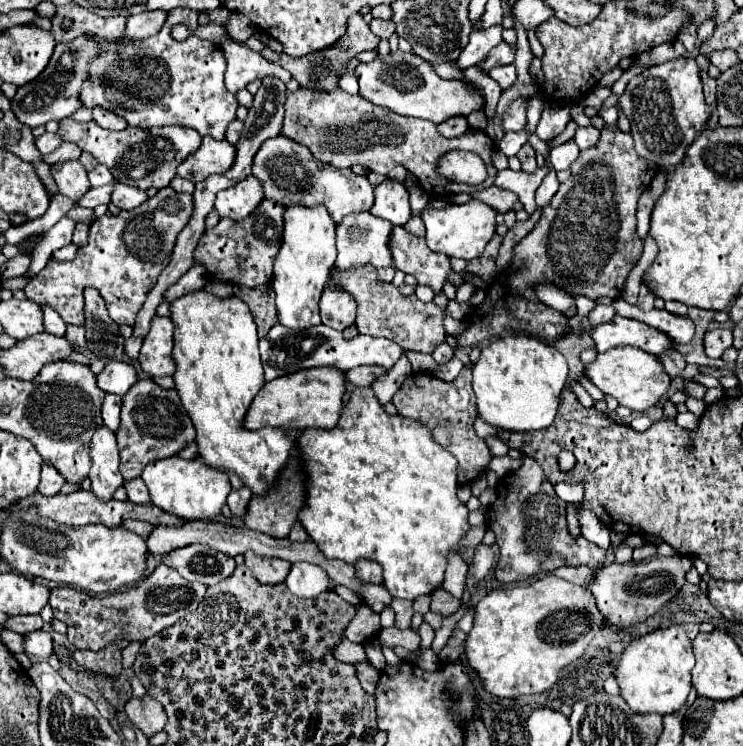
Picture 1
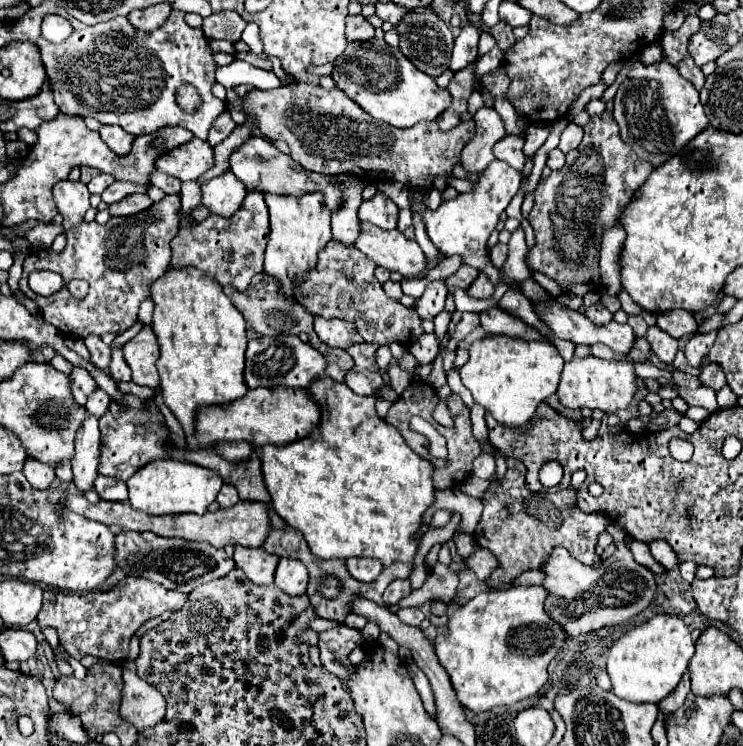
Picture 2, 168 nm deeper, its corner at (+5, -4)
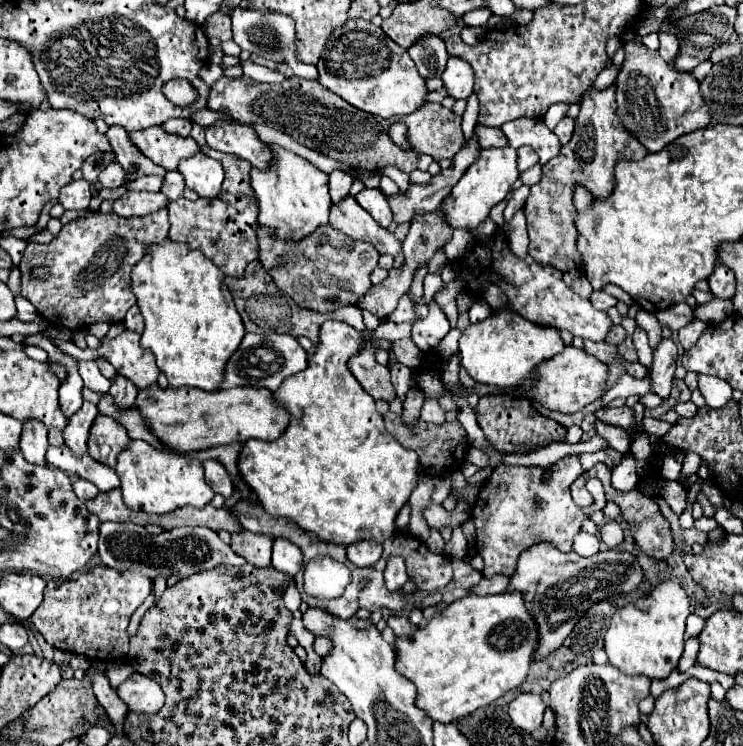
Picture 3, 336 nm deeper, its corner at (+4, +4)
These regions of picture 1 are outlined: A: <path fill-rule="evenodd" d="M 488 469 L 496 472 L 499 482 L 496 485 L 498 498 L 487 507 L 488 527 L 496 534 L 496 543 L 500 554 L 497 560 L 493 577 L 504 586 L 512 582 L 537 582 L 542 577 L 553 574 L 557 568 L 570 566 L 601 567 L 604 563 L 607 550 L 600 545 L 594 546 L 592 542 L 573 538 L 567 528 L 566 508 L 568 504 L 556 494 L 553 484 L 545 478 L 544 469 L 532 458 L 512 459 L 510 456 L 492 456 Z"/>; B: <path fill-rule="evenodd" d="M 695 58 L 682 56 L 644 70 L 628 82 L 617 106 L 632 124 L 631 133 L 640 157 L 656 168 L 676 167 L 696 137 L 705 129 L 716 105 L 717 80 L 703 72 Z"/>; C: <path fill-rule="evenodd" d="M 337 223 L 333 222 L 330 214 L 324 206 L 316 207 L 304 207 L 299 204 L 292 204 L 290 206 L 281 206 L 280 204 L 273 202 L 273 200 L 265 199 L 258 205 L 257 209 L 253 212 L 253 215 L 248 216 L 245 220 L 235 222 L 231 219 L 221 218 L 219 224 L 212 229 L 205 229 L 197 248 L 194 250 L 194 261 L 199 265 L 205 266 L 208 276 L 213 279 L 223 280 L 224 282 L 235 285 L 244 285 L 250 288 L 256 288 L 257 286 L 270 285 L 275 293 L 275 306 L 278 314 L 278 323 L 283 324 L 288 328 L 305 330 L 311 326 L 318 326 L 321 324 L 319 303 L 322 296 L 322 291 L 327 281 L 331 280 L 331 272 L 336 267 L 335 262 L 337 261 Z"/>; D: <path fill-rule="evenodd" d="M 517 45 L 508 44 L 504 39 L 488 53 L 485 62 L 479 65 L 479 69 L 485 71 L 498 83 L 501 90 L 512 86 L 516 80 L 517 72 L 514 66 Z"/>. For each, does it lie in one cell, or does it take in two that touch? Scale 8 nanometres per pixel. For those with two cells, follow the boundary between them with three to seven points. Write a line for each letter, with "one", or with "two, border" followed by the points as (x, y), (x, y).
A: two, border (523, 459), (518, 469), (499, 478)
B: two, border (701, 71), (700, 77), (704, 100), (712, 106)
C: two, border (285, 206), (282, 224), (283, 234), (272, 264), (270, 284)
D: two, border (513, 63), (494, 66), (488, 73)

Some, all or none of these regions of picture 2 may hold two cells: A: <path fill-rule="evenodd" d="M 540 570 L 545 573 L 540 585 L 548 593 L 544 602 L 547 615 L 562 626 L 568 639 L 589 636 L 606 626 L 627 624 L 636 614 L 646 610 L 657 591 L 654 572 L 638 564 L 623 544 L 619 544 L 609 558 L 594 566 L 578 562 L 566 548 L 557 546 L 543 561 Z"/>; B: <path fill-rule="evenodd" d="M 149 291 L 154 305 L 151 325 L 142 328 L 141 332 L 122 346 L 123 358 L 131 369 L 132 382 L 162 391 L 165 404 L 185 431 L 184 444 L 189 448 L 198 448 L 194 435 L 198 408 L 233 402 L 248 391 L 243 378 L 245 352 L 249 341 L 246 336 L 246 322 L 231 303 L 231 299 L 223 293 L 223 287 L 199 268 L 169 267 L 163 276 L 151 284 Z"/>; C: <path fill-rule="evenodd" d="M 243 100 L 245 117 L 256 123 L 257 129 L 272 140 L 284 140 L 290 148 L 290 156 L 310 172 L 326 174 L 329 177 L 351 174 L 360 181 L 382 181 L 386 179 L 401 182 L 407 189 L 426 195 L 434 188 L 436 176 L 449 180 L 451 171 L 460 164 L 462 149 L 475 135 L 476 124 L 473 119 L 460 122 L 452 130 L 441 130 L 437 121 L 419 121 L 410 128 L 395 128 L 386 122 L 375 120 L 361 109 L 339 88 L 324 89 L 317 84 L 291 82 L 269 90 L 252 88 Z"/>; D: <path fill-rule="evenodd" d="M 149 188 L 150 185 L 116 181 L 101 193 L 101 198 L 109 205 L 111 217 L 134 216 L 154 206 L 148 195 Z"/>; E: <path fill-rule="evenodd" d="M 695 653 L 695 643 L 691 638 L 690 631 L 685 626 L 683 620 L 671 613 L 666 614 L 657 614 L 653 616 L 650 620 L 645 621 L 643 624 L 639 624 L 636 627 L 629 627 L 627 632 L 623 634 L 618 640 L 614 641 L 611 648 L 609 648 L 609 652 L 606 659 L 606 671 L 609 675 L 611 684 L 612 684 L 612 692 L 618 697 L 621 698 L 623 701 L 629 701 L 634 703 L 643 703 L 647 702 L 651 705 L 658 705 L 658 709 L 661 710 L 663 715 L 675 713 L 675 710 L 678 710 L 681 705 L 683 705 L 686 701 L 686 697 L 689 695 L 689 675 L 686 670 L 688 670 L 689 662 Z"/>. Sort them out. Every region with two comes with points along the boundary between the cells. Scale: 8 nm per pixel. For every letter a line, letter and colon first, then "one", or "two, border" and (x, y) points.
A: one
B: two, border (150, 325), (158, 343), (159, 355), (155, 367), (158, 373), (159, 387)
C: one
D: two, border (147, 195), (135, 192), (109, 205)
E: two, border (685, 672), (677, 685), (658, 704)

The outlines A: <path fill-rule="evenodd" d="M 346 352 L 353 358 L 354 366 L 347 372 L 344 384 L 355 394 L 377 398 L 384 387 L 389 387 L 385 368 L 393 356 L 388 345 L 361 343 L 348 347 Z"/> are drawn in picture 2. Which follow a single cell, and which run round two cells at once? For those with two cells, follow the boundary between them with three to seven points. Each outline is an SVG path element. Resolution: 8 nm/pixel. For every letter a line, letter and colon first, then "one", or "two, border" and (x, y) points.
A: two, border (380, 346), (375, 351), (375, 360), (379, 369), (384, 374)

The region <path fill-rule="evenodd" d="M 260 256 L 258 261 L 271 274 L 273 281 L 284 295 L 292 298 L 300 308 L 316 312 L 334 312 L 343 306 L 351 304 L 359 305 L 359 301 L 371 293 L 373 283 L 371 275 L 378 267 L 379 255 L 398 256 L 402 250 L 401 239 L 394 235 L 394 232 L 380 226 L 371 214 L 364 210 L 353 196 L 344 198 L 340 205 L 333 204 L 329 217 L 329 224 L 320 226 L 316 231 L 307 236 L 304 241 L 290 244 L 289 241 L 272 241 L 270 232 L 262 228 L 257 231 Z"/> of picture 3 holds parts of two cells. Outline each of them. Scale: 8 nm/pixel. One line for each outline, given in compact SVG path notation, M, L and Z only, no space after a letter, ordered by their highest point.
M353 196L344 198L340 205L333 204L329 226L351 236L353 240L372 244L379 255L396 257L402 250L403 241L394 232L380 226Z
M329 224L320 226L304 241L294 244L289 241L272 241L270 232L261 225L257 236L260 248L258 261L267 270L267 274L271 274L284 295L292 298L300 308L322 314L334 312L343 306L359 305L359 301L371 293L371 275L379 262L379 252L372 244L353 240Z

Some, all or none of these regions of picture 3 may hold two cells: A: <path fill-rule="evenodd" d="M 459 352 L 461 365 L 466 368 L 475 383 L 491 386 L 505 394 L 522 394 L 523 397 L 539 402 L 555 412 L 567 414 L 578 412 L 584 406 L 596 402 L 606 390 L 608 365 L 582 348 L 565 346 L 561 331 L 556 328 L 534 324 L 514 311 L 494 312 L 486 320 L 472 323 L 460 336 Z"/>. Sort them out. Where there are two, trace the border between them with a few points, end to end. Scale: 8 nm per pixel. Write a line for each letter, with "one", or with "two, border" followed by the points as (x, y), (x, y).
A: two, border (565, 346), (538, 367), (537, 380), (534, 383), (534, 387), (522, 394)

